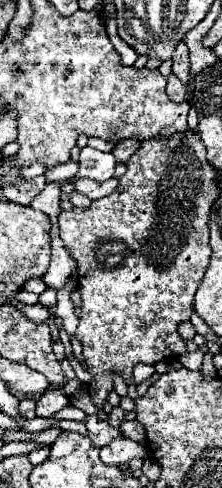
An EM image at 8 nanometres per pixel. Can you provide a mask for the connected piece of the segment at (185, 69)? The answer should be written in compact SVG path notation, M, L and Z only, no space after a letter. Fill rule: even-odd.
M180 42L174 50L172 56L172 72L186 84L188 76L190 76L190 60L188 60L188 48L184 42Z

